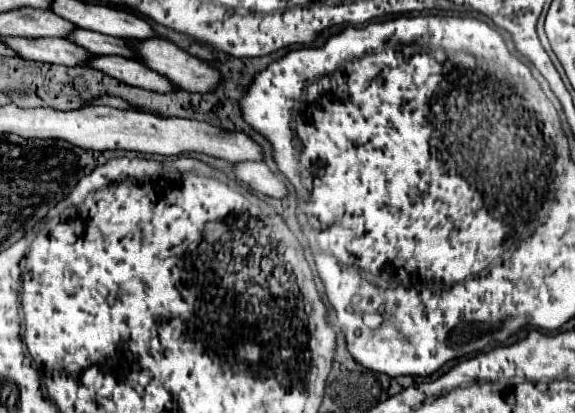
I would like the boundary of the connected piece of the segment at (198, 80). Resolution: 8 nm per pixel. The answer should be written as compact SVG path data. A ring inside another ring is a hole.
M148 39L132 41L138 53L144 57L142 63L150 69L166 75L170 81L190 93L208 93L220 85L220 71L210 63L186 53L170 41Z

